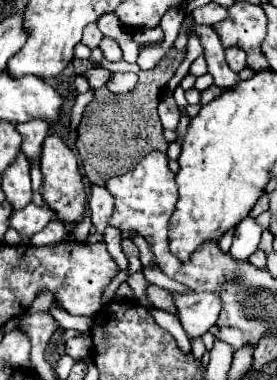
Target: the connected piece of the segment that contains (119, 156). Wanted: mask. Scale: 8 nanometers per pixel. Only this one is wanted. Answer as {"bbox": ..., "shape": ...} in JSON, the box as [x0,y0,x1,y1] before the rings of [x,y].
{"bbox":[77,54,181,186],"shape":[[[181,54],[173,56],[175,56],[173,62],[163,60],[157,68],[139,72],[139,86],[131,94],[111,94],[107,88],[95,90],[95,100],[85,108],[83,120],[77,128],[79,132],[77,150],[81,154],[83,168],[91,184],[105,186],[109,176],[127,174],[149,152],[153,150],[167,152],[169,142],[163,138],[163,128],[157,116],[157,104],[165,84],[173,76],[173,64],[179,66]]]}

